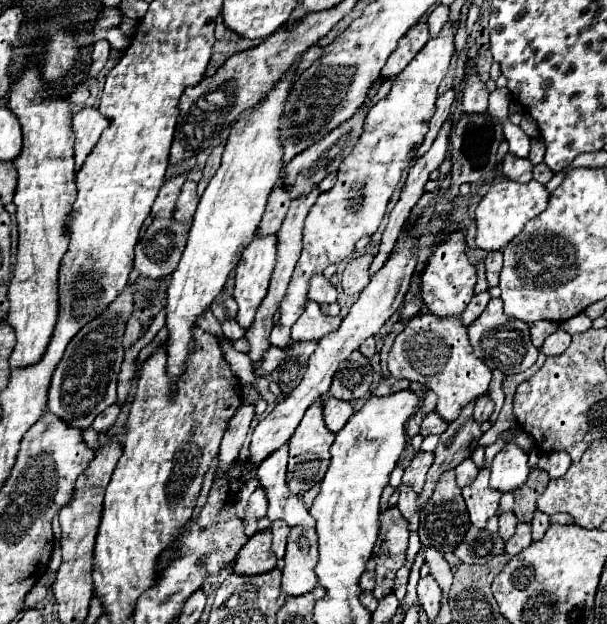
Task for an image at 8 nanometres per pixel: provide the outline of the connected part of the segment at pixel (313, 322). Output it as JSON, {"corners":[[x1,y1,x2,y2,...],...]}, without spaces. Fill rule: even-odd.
{"corners":[[314,301,306,303,304,313,292,327,292,341,320,341,324,335,330,335,340,327,342,315,328,317,320,313,320,305]]}

